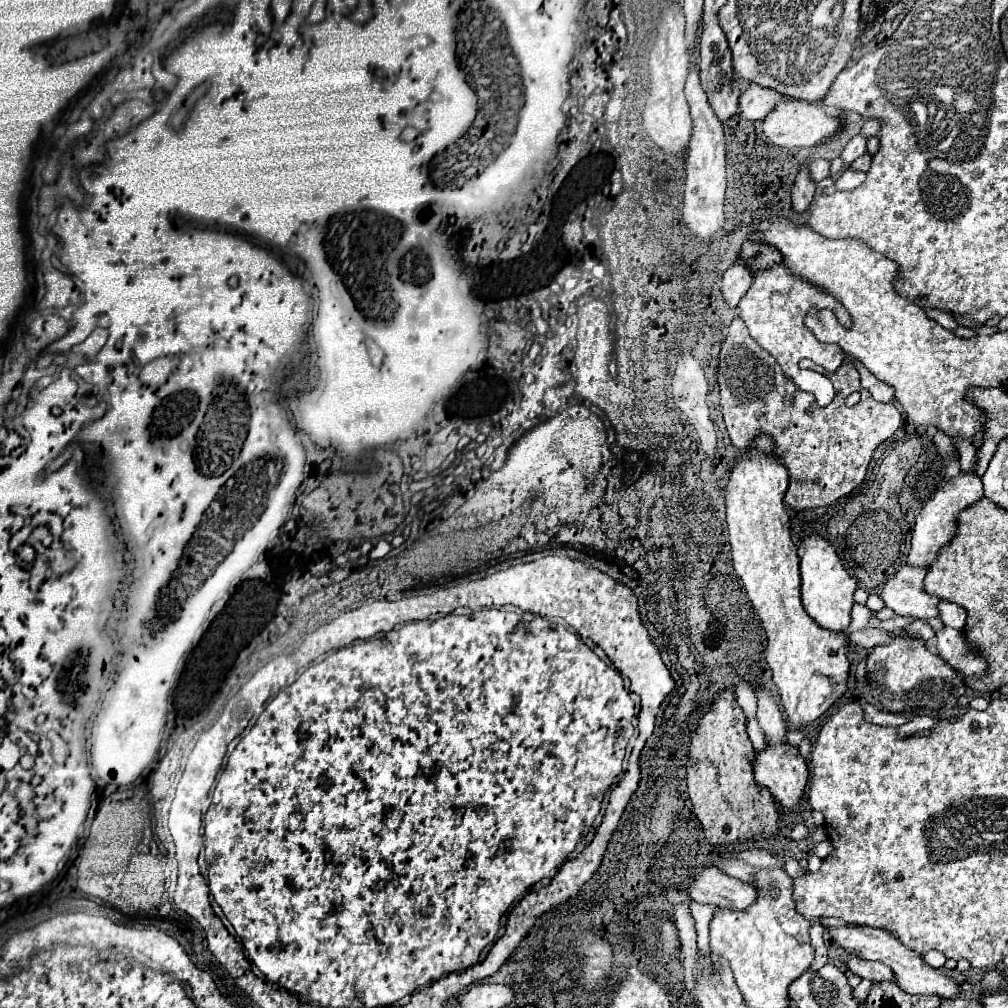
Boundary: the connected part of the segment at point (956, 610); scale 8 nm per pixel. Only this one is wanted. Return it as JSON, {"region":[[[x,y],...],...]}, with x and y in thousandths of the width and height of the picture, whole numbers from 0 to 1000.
{"region":[[[935,595],[935,597],[933,597],[933,613],[935,613],[935,617],[937,617],[938,621],[954,625],[954,623],[958,621],[958,613],[960,613],[960,609],[956,607],[954,601]]]}

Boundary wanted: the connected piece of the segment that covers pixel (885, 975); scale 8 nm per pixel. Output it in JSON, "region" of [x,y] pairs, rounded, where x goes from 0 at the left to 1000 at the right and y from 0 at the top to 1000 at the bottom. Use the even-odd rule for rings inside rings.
{"region":[[[843,950],[841,954],[841,960],[855,968],[855,970],[865,970],[869,974],[887,974],[889,968],[883,960],[879,960],[879,956],[873,956],[873,954],[861,954],[861,952],[853,952],[853,950]]]}

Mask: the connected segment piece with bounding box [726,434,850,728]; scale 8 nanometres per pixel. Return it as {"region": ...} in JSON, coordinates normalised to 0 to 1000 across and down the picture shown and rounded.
{"region":[[[754,431],[746,440],[744,450],[738,456],[730,458],[726,466],[724,480],[720,484],[720,518],[724,528],[728,565],[738,577],[740,589],[746,601],[750,603],[750,609],[754,611],[754,617],[762,633],[760,657],[768,669],[768,679],[772,683],[776,702],[780,706],[780,718],[784,722],[792,722],[792,720],[806,718],[831,692],[835,692],[835,688],[839,687],[843,657],[839,653],[841,633],[831,627],[817,627],[817,623],[813,623],[798,607],[794,595],[794,554],[792,554],[792,544],[784,532],[784,514],[778,504],[780,486],[782,486],[782,468],[770,454],[766,454],[766,437]]]}

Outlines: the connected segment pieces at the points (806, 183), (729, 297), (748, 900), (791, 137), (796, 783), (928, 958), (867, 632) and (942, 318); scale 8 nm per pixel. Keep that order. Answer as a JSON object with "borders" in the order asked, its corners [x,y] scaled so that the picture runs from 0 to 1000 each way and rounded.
{"borders":[[[[796,165],[786,188],[786,203],[789,210],[797,211],[803,206],[807,199],[809,188],[809,183],[804,181],[800,165]]],[[[730,258],[718,272],[716,278],[716,292],[720,296],[720,300],[728,306],[732,304],[732,300],[736,298],[736,294],[742,290],[744,282],[748,278],[748,268],[740,266],[738,260]]],[[[700,861],[688,869],[685,889],[694,897],[704,897],[708,903],[740,903],[752,891],[752,881],[744,875],[736,875],[718,867],[712,861]]],[[[778,99],[772,103],[762,117],[758,117],[758,133],[772,145],[784,143],[784,145],[810,145],[821,137],[827,137],[833,127],[833,115],[825,115],[817,105],[804,103],[804,101],[792,101],[792,99]]],[[[784,738],[762,740],[756,748],[750,748],[750,778],[764,784],[766,792],[780,804],[794,800],[802,770],[800,754]]],[[[925,942],[915,948],[915,951],[921,957],[931,961],[937,958],[939,950],[934,944]]],[[[855,623],[851,627],[845,627],[845,631],[841,631],[843,637],[849,637],[851,641],[857,643],[869,643],[873,639],[883,639],[889,629],[881,627],[881,625],[873,625],[873,623]]],[[[919,306],[918,308],[921,314],[929,317],[929,319],[931,319],[937,325],[942,328],[946,328],[950,325],[950,320],[944,312],[940,312],[938,310],[935,310],[934,308],[925,306]]]]}

